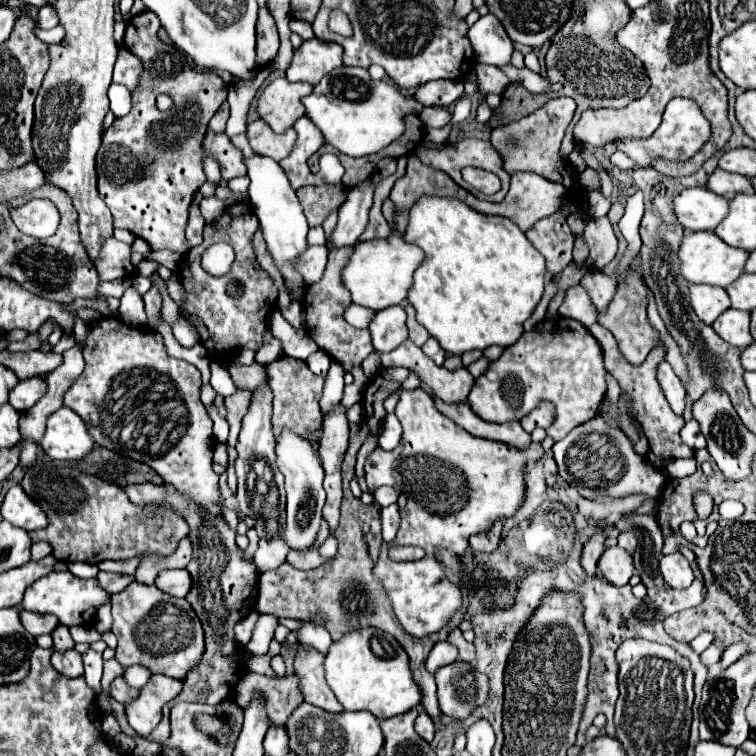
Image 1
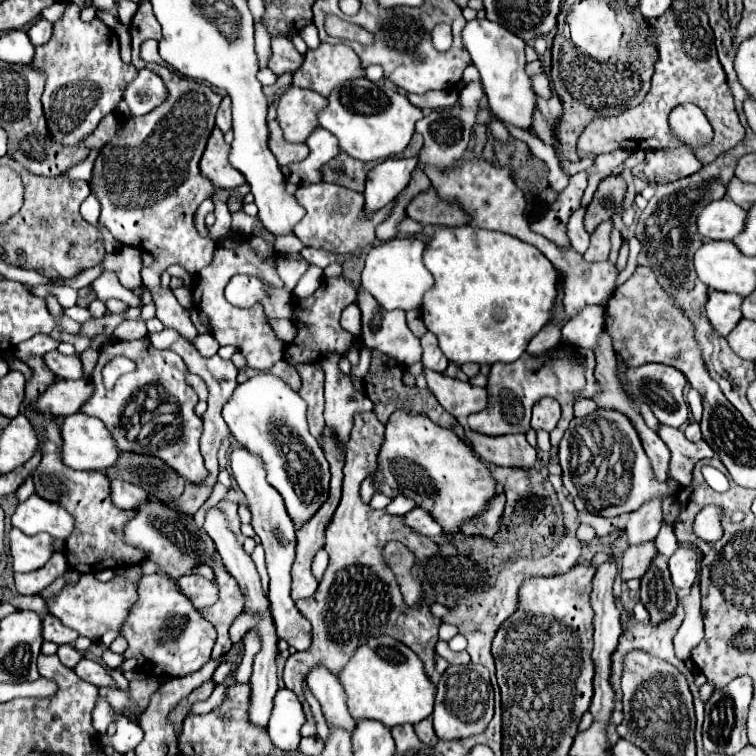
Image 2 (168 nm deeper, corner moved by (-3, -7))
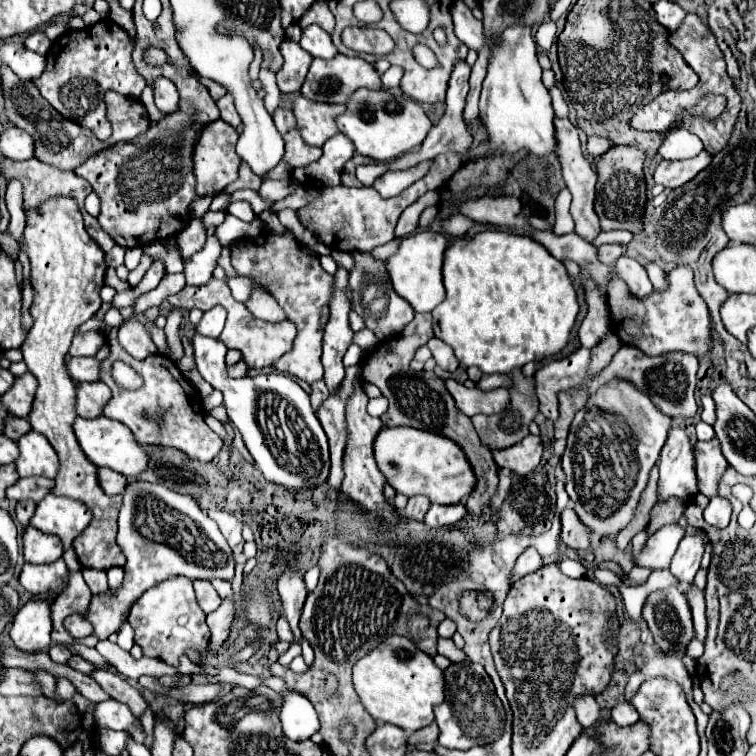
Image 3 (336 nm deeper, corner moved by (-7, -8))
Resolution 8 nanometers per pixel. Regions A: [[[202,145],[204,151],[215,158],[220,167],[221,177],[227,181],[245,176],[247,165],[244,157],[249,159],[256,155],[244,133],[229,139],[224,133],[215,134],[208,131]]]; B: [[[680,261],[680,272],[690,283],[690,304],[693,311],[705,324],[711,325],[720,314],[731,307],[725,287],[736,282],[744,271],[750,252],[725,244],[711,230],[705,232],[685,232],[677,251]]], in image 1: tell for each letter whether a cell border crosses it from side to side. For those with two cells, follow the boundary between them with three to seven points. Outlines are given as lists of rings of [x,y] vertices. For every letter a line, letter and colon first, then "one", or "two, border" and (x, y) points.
A: two, border (230, 139), (237, 147), (244, 156)
B: two, border (690, 284), (712, 284), (723, 288)

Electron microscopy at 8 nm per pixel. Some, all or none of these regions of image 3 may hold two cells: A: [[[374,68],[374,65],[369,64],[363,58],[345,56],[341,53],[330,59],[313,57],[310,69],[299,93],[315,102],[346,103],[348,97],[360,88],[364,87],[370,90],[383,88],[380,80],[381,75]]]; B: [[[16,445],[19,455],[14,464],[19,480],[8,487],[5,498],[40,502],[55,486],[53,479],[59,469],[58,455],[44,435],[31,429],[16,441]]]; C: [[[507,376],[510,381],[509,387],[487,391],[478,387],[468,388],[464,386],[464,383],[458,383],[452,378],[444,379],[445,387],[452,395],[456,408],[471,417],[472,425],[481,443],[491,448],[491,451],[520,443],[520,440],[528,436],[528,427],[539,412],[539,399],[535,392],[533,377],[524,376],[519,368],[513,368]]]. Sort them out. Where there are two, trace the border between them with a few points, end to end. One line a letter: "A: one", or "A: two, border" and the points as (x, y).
A: one
B: two, border (19, 477), (44, 475), (52, 479)
C: two, border (507, 387), (509, 399), (502, 410), (490, 414), (474, 414), (470, 416)

